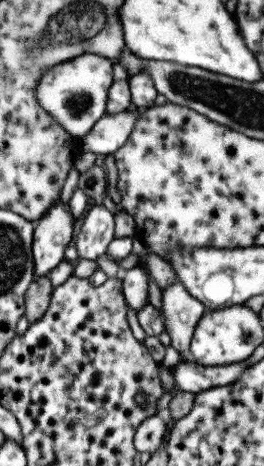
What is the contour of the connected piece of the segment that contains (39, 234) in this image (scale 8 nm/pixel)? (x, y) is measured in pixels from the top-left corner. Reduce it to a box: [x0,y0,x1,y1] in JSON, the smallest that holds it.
[32,201,73,280]

